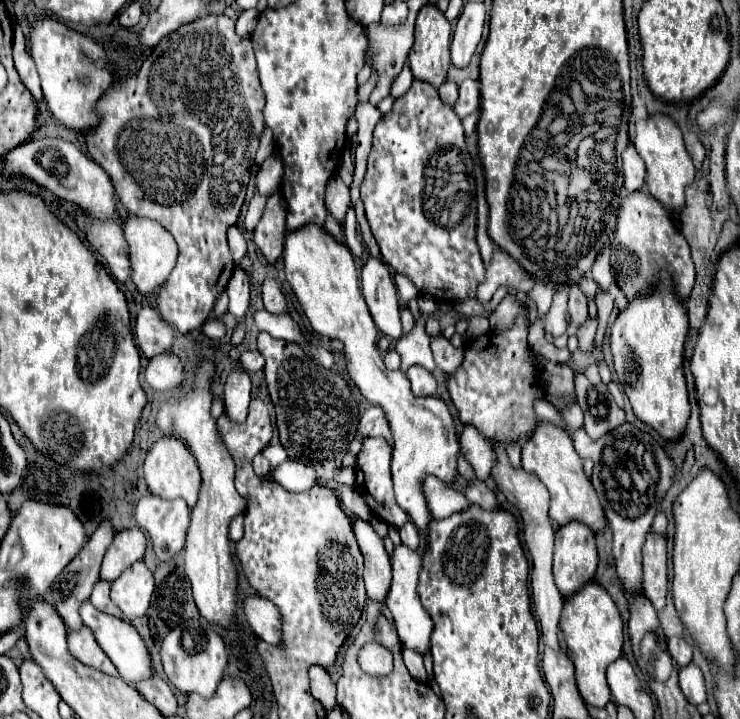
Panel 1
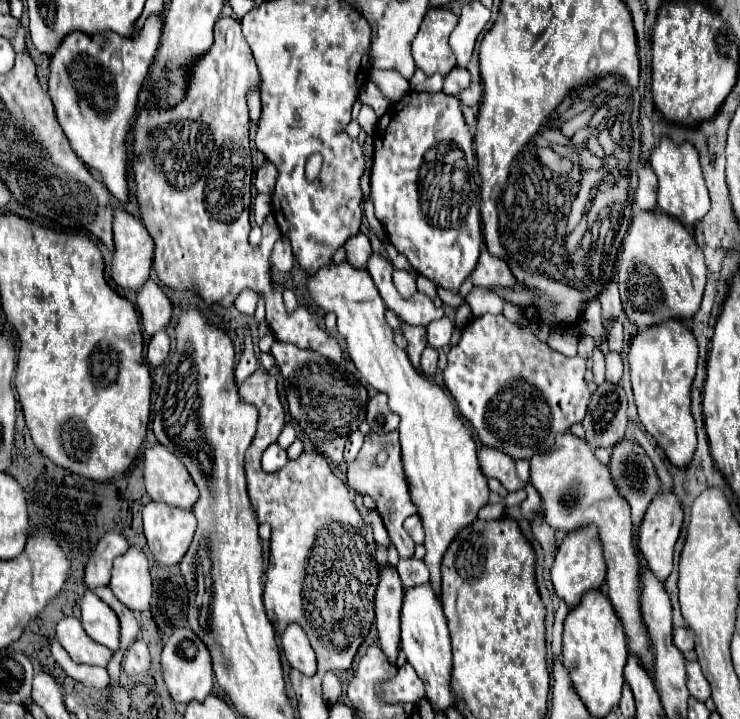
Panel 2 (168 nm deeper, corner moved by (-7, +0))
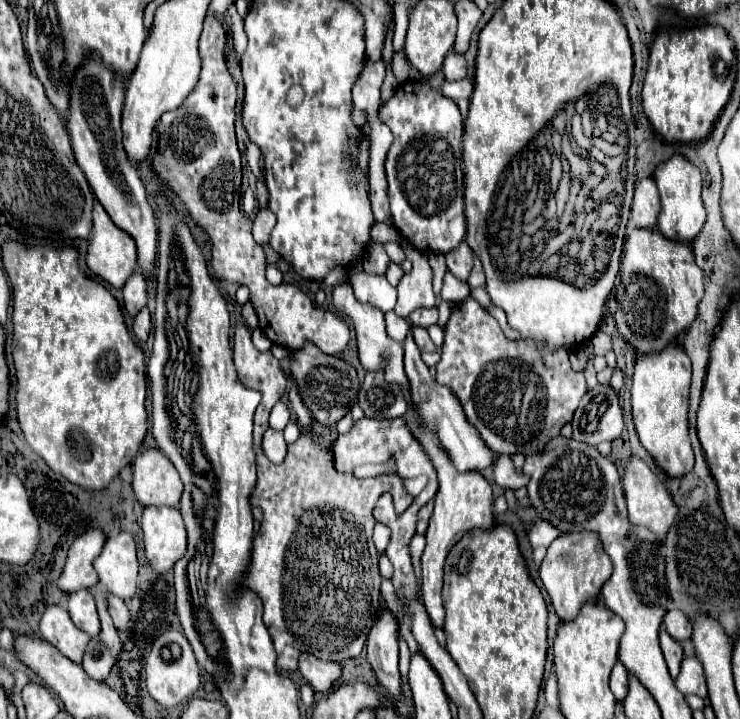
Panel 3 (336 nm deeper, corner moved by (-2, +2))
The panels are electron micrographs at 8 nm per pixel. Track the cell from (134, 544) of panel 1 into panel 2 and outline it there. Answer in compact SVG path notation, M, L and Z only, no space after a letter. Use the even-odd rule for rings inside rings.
M107 533L99 541L97 549L93 551L93 555L85 565L85 583L89 589L109 585L111 563L115 561L115 557L121 557L123 553L127 553L127 547L131 547L131 543L121 533Z

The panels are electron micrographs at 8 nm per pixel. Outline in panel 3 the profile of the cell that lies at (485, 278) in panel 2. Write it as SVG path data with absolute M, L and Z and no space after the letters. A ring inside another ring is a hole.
M462 241L454 251L450 251L450 255L446 255L446 267L456 279L468 281L468 275L472 269L472 259L474 259L474 255L472 255L468 243Z

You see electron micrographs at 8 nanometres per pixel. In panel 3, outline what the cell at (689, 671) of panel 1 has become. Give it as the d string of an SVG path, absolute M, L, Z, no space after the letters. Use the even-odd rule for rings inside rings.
M686 657L682 661L682 669L680 675L676 679L676 687L678 691L682 691L684 695L698 695L702 699L708 697L708 687L706 687L706 677L704 677L704 667L700 663L700 659L696 657Z

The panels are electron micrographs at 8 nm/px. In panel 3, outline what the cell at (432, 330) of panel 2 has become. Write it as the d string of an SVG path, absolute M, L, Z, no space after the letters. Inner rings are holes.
M430 307L430 309L422 309L422 311L412 311L410 315L410 323L412 325L420 325L420 327L430 327L438 321L438 307Z

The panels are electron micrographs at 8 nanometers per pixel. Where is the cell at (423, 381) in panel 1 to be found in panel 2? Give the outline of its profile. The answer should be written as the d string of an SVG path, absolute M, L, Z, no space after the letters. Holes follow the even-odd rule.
M427 347L425 351L423 351L423 355L421 355L421 371L425 373L425 375L435 375L435 371L437 371L437 349L433 349L433 347Z

